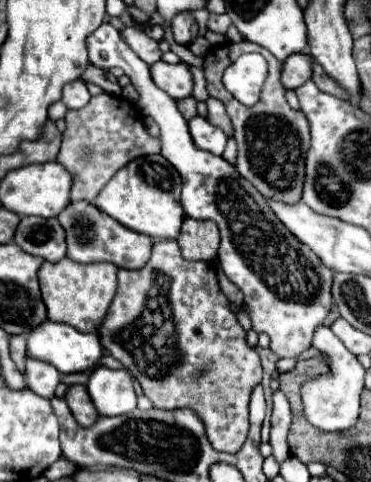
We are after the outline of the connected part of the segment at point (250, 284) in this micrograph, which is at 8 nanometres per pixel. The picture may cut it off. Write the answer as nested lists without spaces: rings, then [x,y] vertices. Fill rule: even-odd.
[[[102,23],[94,35],[90,35],[86,39],[88,43],[88,59],[92,65],[100,67],[100,69],[112,69],[112,67],[120,67],[124,69],[124,73],[132,79],[132,85],[136,87],[140,99],[138,99],[138,109],[142,115],[152,117],[158,125],[160,125],[160,141],[162,141],[162,157],[168,159],[176,171],[182,177],[182,205],[188,217],[192,219],[210,219],[218,225],[220,229],[220,249],[218,249],[218,263],[222,267],[222,271],[228,275],[228,279],[238,285],[244,293],[244,303],[250,309],[250,319],[252,319],[252,329],[258,333],[268,333],[270,337],[270,349],[280,355],[280,357],[296,357],[302,351],[310,349],[312,343],[312,333],[316,331],[316,327],[322,325],[324,317],[330,311],[332,305],[332,295],[330,295],[330,287],[332,287],[332,279],[334,273],[330,273],[328,267],[322,265],[322,261],[318,257],[314,257],[314,253],[310,253],[310,249],[306,249],[306,245],[302,245],[270,211],[266,199],[254,189],[252,183],[248,183],[244,177],[238,175],[238,171],[226,163],[222,157],[216,157],[212,153],[200,151],[194,147],[194,141],[190,141],[190,133],[188,133],[188,123],[186,119],[178,113],[176,101],[164,93],[162,89],[158,89],[150,77],[150,69],[148,65],[134,55],[134,51],[122,41],[118,29],[114,29],[110,23]]]

